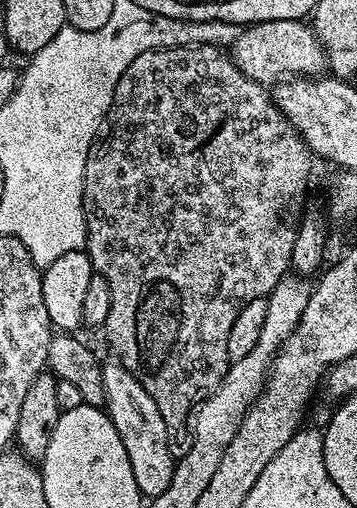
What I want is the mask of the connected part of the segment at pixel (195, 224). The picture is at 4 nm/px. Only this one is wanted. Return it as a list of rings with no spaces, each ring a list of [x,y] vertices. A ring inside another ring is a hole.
[[[169,47],[159,51],[145,51],[124,69],[124,77],[114,90],[110,112],[98,135],[88,149],[82,182],[82,212],[86,218],[85,252],[89,255],[95,272],[108,281],[112,302],[104,334],[114,350],[113,358],[138,378],[140,385],[156,401],[160,417],[164,417],[164,429],[168,429],[168,449],[175,461],[182,459],[192,449],[192,416],[203,401],[220,385],[226,368],[232,360],[228,357],[228,329],[236,321],[236,313],[248,301],[266,299],[276,289],[280,280],[287,278],[291,270],[292,245],[296,230],[286,227],[286,215],[294,211],[294,199],[306,191],[310,179],[312,152],[300,133],[286,120],[284,113],[274,103],[271,92],[263,84],[249,79],[234,64],[234,60],[221,47]]]

